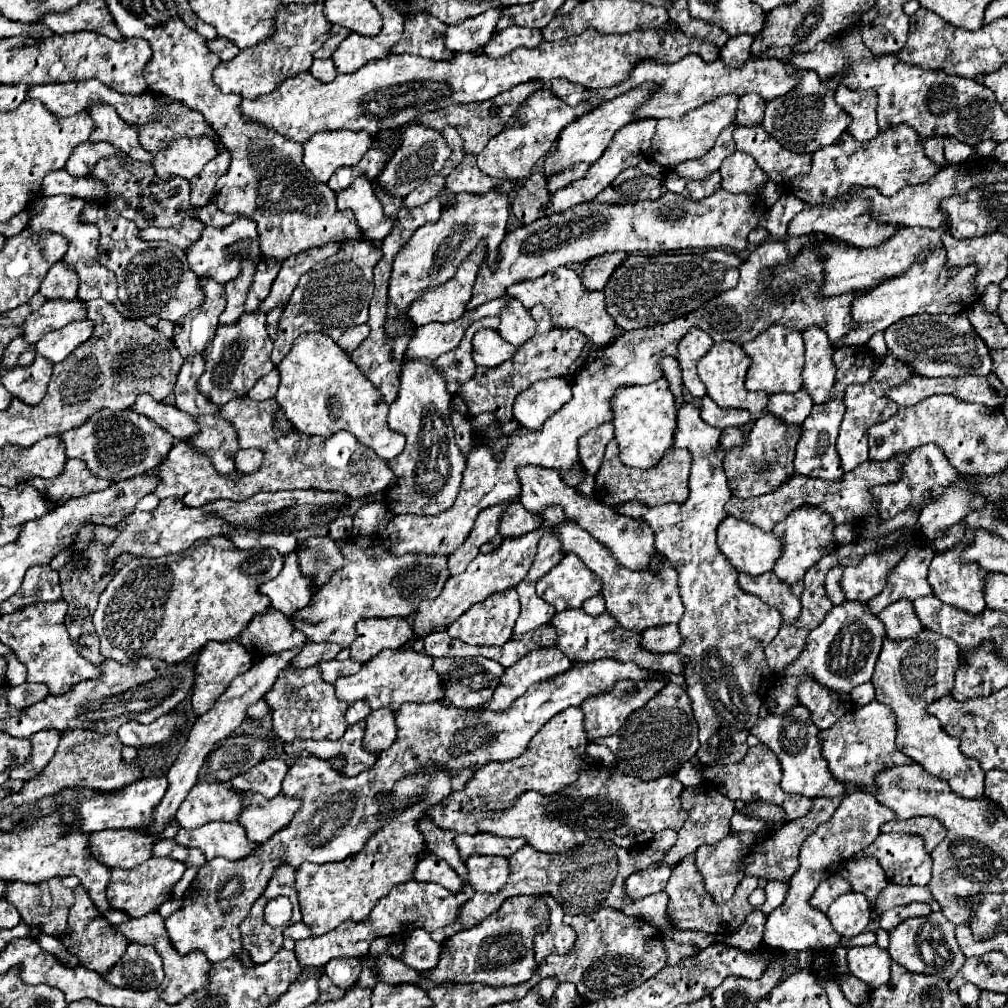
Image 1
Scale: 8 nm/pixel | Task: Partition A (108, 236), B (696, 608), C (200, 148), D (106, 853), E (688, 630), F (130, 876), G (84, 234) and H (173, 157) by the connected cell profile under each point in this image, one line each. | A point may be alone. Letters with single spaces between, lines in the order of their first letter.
A
B E
C H
D
F
G

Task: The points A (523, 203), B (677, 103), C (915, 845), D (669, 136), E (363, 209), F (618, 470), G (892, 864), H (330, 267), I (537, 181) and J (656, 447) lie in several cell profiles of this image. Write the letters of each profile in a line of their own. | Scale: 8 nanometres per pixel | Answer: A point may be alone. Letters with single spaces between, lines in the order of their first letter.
A I
B
C G
D
E
F
H
J

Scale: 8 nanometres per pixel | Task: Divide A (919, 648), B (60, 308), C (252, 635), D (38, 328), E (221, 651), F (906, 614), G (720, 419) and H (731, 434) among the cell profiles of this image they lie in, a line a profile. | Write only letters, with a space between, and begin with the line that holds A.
A
B D
C
E
F
G
H

